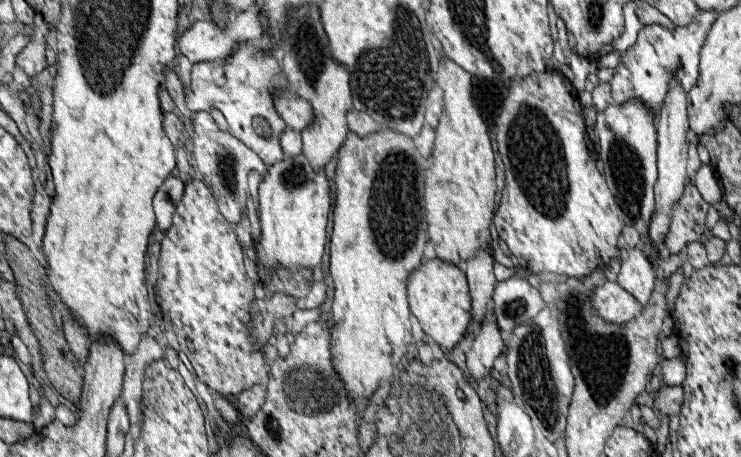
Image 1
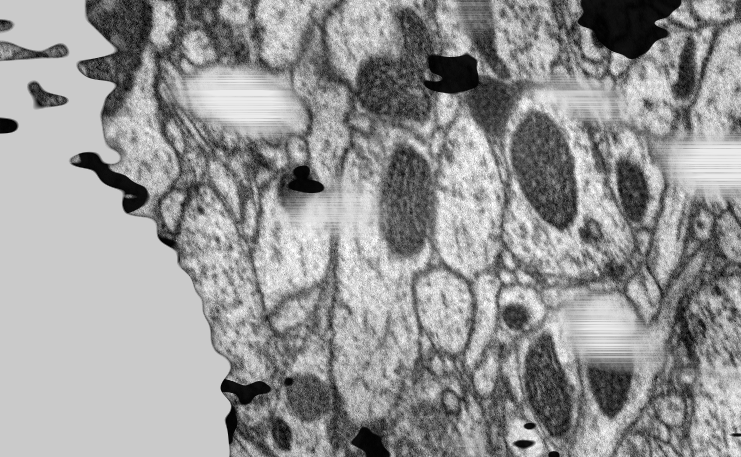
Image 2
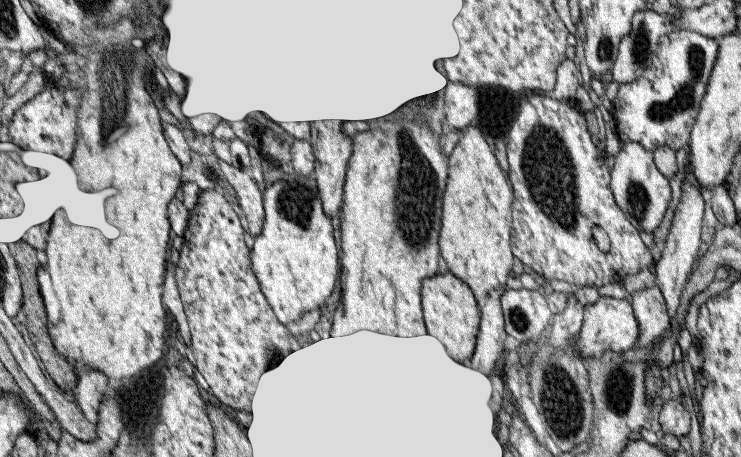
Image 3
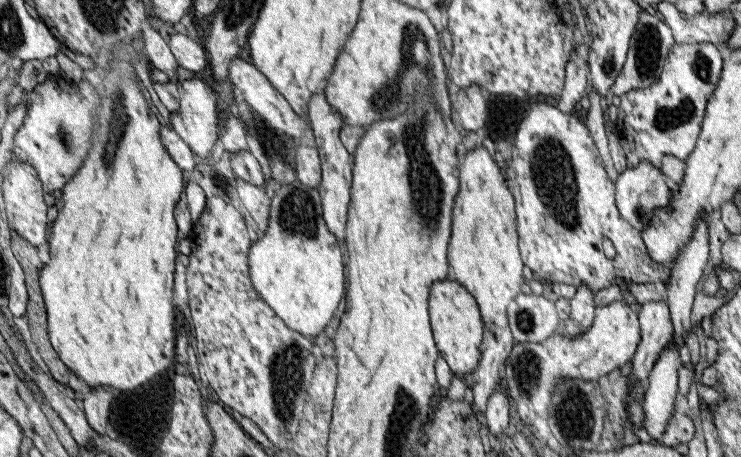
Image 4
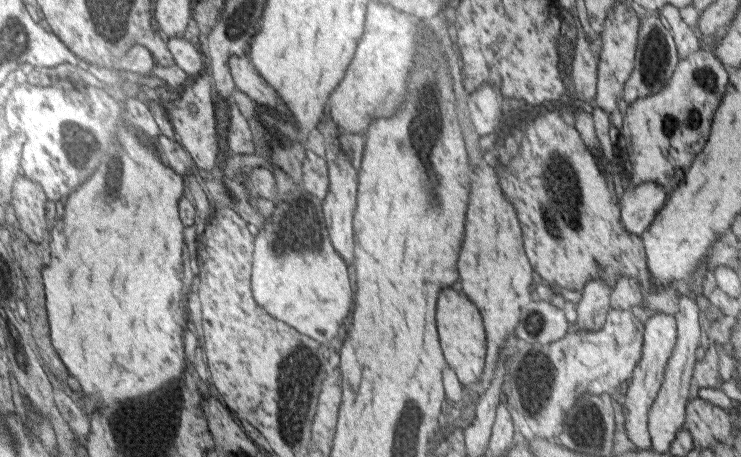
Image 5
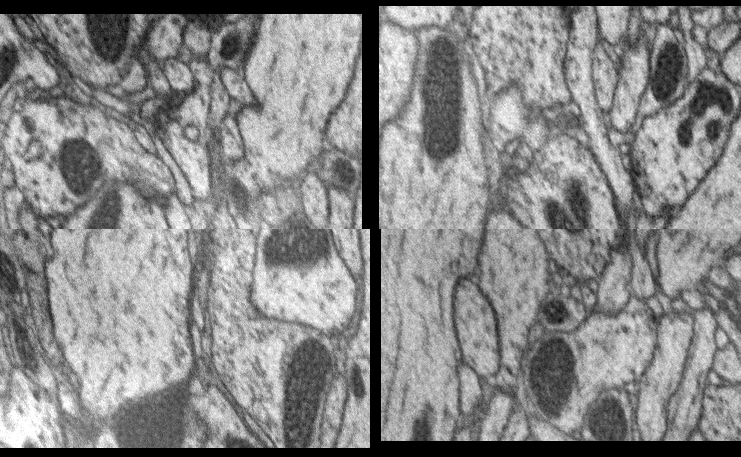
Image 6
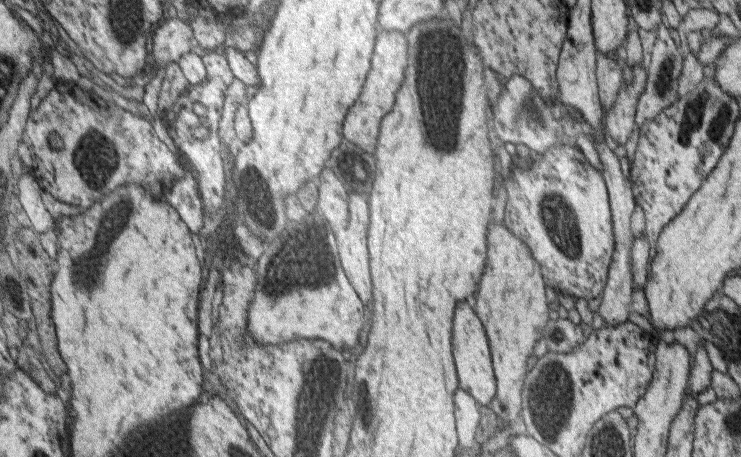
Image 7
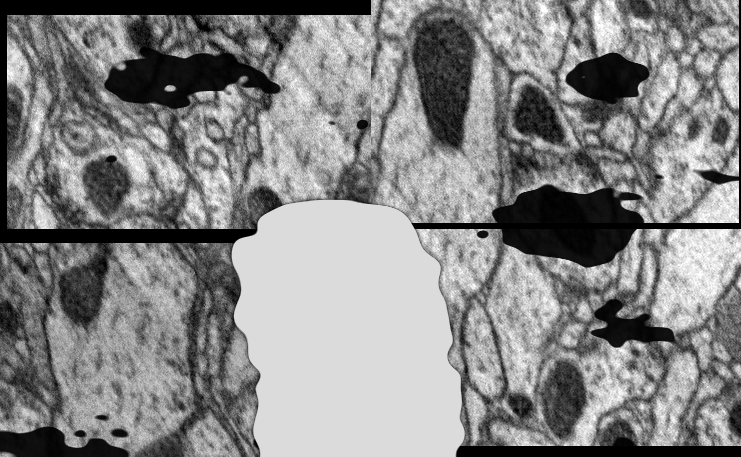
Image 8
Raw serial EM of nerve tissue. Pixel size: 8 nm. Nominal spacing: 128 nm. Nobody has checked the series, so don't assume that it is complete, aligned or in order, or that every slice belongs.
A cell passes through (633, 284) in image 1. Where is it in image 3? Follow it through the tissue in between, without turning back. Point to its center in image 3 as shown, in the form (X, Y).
(649, 304)

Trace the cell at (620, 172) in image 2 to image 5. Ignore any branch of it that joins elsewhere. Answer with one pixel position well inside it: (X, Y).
(641, 202)

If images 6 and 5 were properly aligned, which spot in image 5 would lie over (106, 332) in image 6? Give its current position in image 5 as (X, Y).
(107, 342)

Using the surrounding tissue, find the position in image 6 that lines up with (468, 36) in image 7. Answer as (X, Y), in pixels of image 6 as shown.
(476, 42)

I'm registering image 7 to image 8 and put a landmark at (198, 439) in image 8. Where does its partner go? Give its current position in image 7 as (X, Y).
(209, 425)

